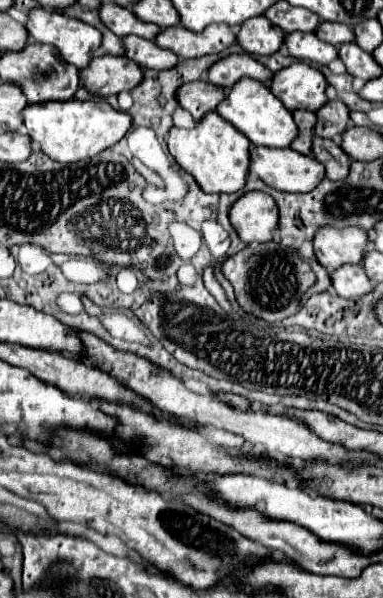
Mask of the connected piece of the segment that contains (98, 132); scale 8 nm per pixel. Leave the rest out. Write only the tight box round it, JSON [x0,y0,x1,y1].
[23,101,131,163]

